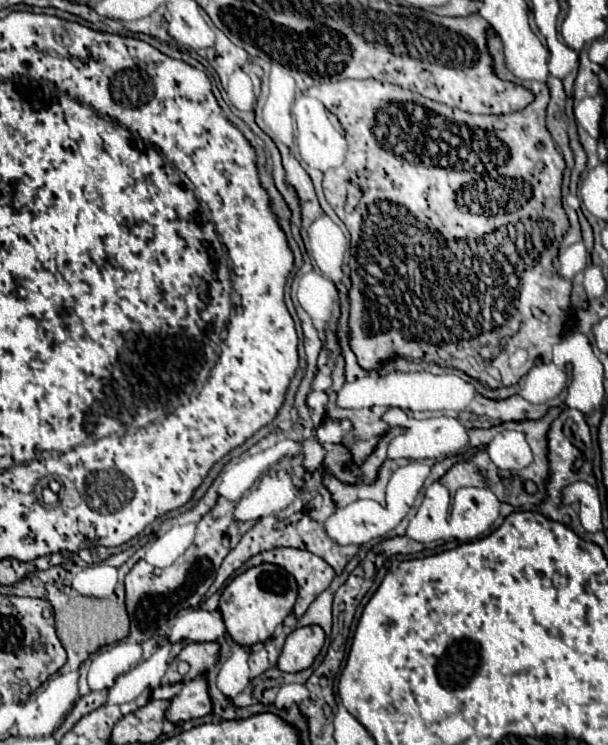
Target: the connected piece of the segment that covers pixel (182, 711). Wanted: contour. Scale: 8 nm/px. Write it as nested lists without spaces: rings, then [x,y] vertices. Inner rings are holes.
[[[196,677],[192,681],[186,681],[180,689],[180,693],[170,701],[170,707],[166,709],[166,719],[172,723],[204,717],[212,711],[212,701],[208,695],[208,681],[206,677]]]

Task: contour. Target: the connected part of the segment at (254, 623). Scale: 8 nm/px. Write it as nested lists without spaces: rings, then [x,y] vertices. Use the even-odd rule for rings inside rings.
[[[262,563],[256,567],[246,569],[244,573],[236,575],[220,597],[220,611],[226,623],[228,635],[244,645],[250,647],[258,641],[266,641],[272,637],[274,629],[286,619],[286,615],[292,611],[296,601],[296,581],[294,577],[272,563]]]

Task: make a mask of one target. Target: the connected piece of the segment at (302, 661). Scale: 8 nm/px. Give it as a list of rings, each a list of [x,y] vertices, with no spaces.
[[[306,625],[294,629],[284,643],[284,649],[278,659],[278,667],[286,673],[296,673],[312,665],[314,657],[324,645],[324,631],[318,625]]]

